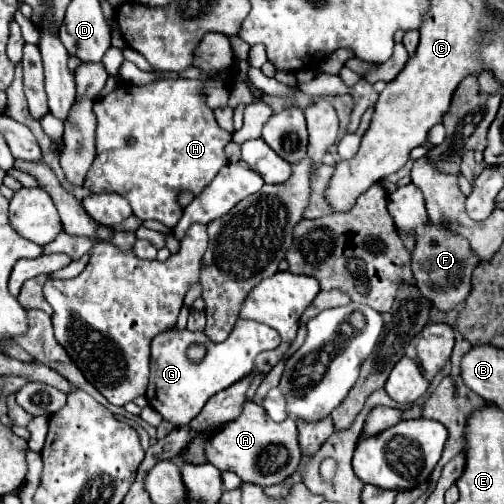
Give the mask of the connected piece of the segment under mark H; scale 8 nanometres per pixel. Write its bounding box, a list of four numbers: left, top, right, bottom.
[85,79,231,227]

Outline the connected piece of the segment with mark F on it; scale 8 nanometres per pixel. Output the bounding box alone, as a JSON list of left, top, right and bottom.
[411,227,477,311]

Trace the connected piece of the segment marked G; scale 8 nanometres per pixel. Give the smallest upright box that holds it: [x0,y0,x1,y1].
[147,319,279,425]

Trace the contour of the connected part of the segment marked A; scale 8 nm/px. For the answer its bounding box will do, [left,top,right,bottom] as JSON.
[205,401,301,487]

